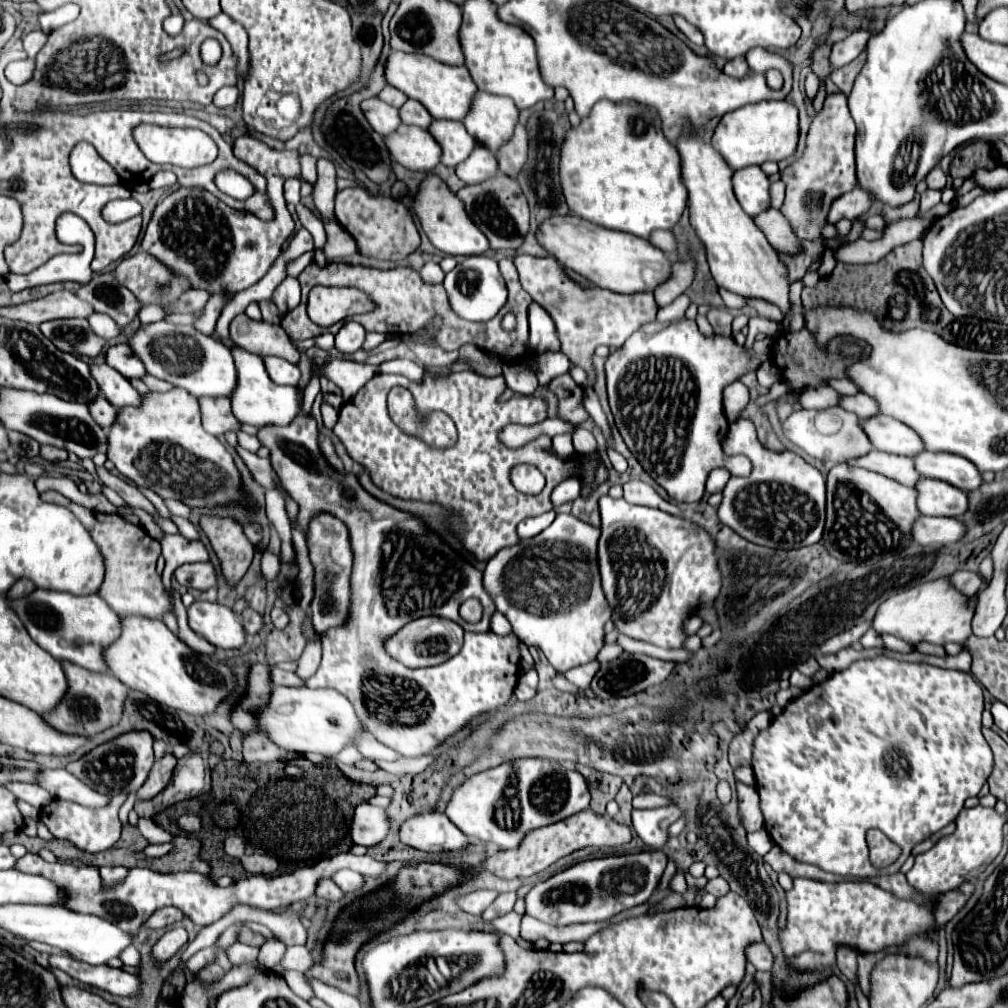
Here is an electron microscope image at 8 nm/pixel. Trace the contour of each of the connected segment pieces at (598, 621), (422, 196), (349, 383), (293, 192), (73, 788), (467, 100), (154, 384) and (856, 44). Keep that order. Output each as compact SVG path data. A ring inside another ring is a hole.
M557 514L553 524L541 534L499 550L487 562L483 572L483 586L493 598L495 608L509 620L513 632L527 646L539 648L547 656L551 666L559 672L595 660L599 648L603 646L603 626L611 618L611 610L607 608L607 600L601 590L597 568L597 540L599 528L593 528L591 524L575 518L573 514Z
M429 176L423 180L413 208L421 222L421 228L425 230L425 234L437 250L451 256L477 256L489 250L487 238L483 236L483 232L479 232L479 228L475 228L475 224L469 220L463 208L463 202L457 200L457 196L447 188L447 184L441 178Z
M331 360L325 374L340 388L344 402L349 402L365 386L365 382L377 374L377 366L351 360Z
M289 178L285 182L285 200L287 200L287 204L291 204L291 206L299 204L299 186L301 186L301 182L297 178Z
M47 768L47 776L43 776L43 788L53 796L61 800L71 800L87 808L103 808L109 804L111 796L99 794L93 788L87 788L81 780L71 776L65 768L51 770Z
M405 52L391 54L387 60L385 78L391 86L399 88L409 98L419 100L431 112L431 116L437 120L463 122L463 118L469 114L473 98L477 94L477 84L473 82L473 78L465 66L447 66L447 64L441 64L427 56L419 56L419 54L405 54Z
M143 376L143 382L149 386L149 390L151 392L169 392L169 390L173 390L175 386L171 386L169 382L163 382L163 380L159 380L159 378L155 378L155 376Z
M858 30L853 32L849 38L833 44L831 48L831 56L829 56L829 62L833 68L841 68L845 64L849 64L851 60L855 60L863 50L865 50L865 44L867 40L872 36L872 33L867 30Z

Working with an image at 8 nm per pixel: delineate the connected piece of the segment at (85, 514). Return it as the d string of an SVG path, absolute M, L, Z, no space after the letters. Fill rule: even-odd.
M55 490L43 492L41 498L69 508L89 530L91 538L99 544L107 560L107 576L103 580L103 588L99 590L99 594L111 604L111 608L115 608L115 612L119 612L119 616L143 616L151 620L161 620L163 614L171 612L169 594L165 592L161 576L155 570L155 562L161 554L161 544L157 540L153 540L141 526L125 522L119 514L101 514L87 510L79 504L73 504Z

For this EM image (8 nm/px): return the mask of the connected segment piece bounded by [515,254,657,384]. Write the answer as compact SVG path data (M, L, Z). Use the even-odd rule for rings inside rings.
M519 254L515 256L515 266L521 278L521 286L537 304L541 304L551 314L561 340L561 352L571 362L587 370L589 384L593 382L591 356L597 346L605 344L609 348L621 348L633 332L655 320L657 308L651 292L643 292L639 296L623 296L601 290L597 286L579 288L579 284L571 284L571 280L559 272L559 264L553 256L535 258L529 254Z

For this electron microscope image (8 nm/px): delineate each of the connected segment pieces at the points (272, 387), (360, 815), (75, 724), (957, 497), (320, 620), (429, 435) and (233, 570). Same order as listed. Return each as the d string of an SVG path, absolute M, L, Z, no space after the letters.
M233 348L235 366L239 372L239 388L235 390L235 396L231 396L231 406L235 418L243 424L251 426L289 426L293 418L299 412L299 388L295 386L277 386L271 382L269 374L265 372L263 358L257 354L249 354L243 348Z
M359 804L355 808L353 824L351 824L351 838L355 844L361 846L375 846L389 834L391 820L385 808L371 806L371 804Z
M63 664L69 690L67 696L61 700L59 708L51 712L51 716L43 716L49 724L55 724L55 728L63 728L63 732L81 732L83 736L91 736L91 732L101 732L105 728L111 728L119 724L123 710L125 710L125 700L127 700L127 686L119 682L115 676L107 674L95 674L87 672L85 668L75 668L75 664Z
M923 478L923 484L919 484L917 492L919 492L919 510L923 512L923 516L957 518L969 510L967 494L947 482Z
M315 516L315 520L311 522L307 546L315 568L315 598L311 602L311 618L315 630L323 632L323 628L343 624L347 616L351 548L349 548L349 534L345 524L341 520L335 520L333 516Z
M395 386L388 397L389 416L403 432L419 436L433 448L449 448L457 440L453 420L443 412L419 414L415 400L407 388Z
M203 516L201 528L209 536L211 546L221 560L225 578L231 584L237 584L239 578L243 578L243 574L247 572L253 558L253 550L241 548L241 542L247 542L243 528L233 520L215 516Z

